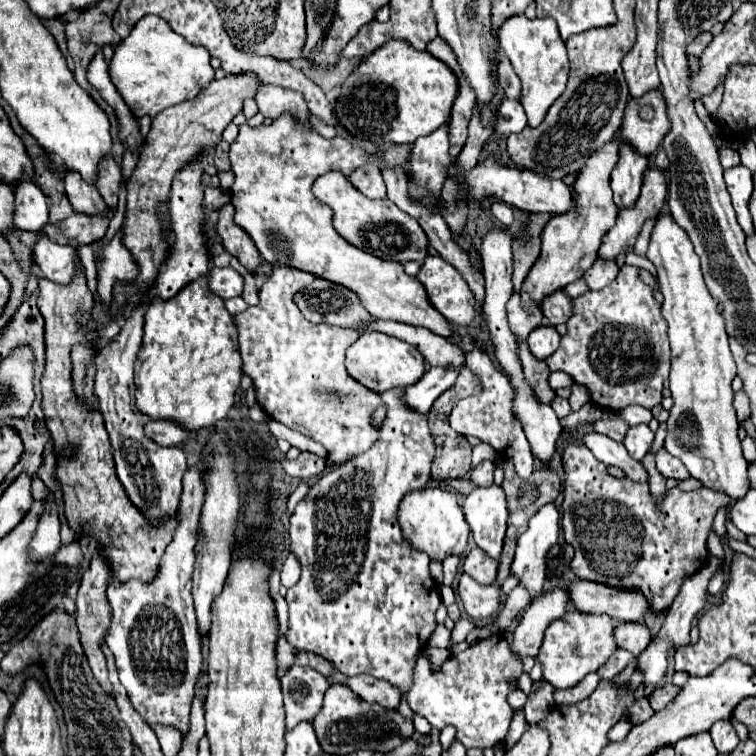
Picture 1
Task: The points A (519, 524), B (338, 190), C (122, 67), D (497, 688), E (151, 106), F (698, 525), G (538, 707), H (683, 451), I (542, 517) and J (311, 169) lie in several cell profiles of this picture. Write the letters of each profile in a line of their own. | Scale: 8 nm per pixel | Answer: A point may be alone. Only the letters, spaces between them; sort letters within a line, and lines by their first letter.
A
B
C E
D
F
G
H
I
J

